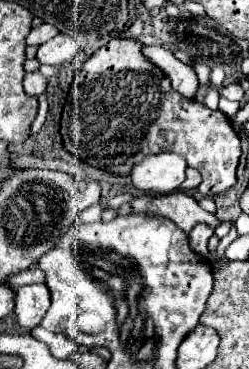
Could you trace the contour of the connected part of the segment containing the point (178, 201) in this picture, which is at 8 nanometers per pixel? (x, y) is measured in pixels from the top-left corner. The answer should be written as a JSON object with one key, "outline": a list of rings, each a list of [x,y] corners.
{"outline":[[[171,192],[171,194],[163,194],[163,196],[149,196],[149,194],[135,196],[131,200],[131,208],[133,208],[133,212],[145,212],[145,214],[169,218],[185,232],[191,232],[191,228],[197,222],[205,222],[213,228],[219,226],[219,218],[215,214],[205,212],[195,202],[195,198],[187,196],[185,192]]]}

